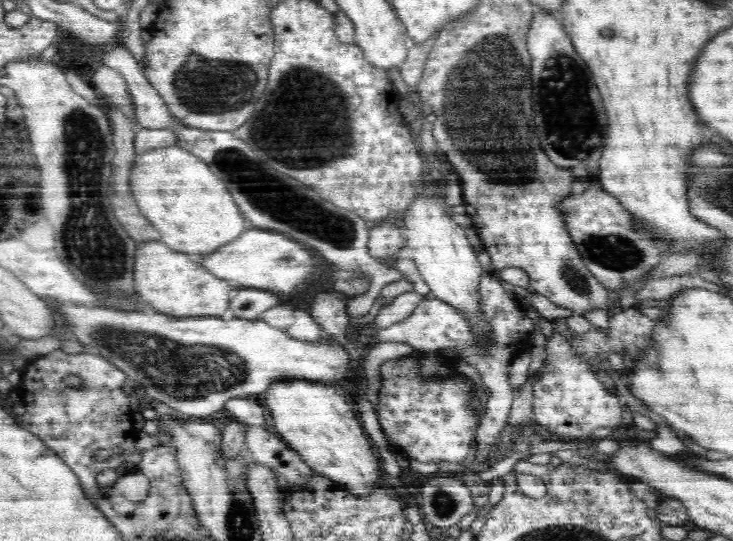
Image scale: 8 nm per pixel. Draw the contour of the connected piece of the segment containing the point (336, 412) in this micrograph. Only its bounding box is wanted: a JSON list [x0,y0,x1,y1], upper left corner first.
[262,379,380,495]

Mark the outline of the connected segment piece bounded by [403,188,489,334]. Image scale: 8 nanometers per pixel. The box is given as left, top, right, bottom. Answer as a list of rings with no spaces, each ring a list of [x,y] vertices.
[[[430,188],[430,196],[408,204],[403,222],[407,241],[405,246],[412,250],[412,259],[418,267],[420,276],[428,284],[430,292],[438,300],[447,301],[452,308],[458,308],[474,323],[476,334],[488,333],[488,323],[481,318],[477,306],[477,289],[482,278],[482,267],[478,263],[477,252],[472,248],[464,227],[444,214],[444,200]]]

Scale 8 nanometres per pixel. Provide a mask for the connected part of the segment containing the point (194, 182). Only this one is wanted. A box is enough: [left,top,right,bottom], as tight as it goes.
[129,145,248,258]

